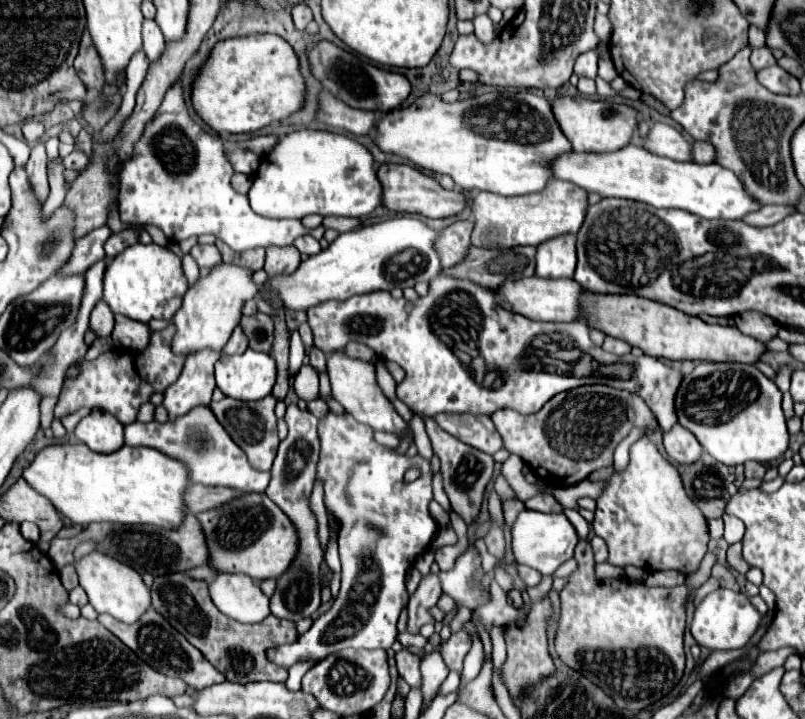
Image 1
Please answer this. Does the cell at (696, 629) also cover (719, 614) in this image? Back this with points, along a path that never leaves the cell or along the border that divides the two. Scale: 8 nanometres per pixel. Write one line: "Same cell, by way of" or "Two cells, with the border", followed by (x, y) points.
Same cell, by way of (700, 618)

